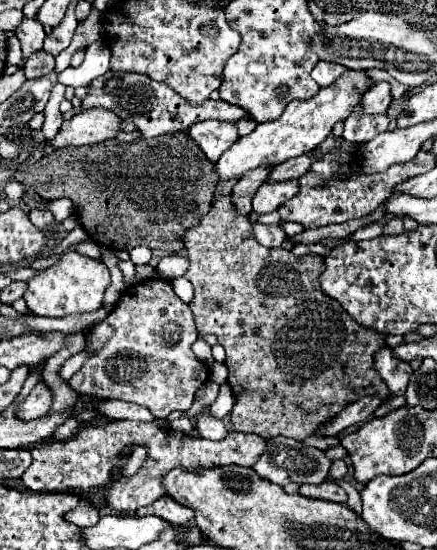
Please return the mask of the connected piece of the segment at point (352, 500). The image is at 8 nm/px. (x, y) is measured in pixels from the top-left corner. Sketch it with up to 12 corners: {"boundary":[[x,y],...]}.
{"boundary":[[345,479],[334,480],[347,493],[347,505],[361,515],[359,492]]}

